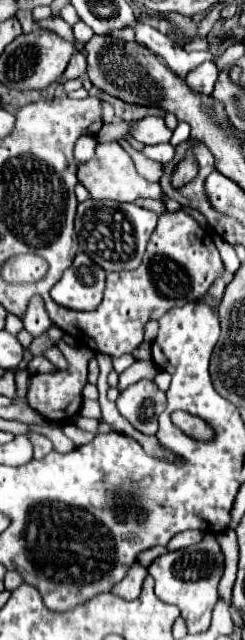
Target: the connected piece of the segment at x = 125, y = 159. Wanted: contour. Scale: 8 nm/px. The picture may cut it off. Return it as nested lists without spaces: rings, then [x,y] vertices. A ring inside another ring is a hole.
[[[116,141],[98,143],[94,159],[90,159],[88,163],[82,163],[78,167],[78,181],[88,189],[92,199],[112,199],[118,203],[134,203],[138,199],[146,199],[146,197],[160,199],[160,183],[152,183],[152,181],[144,179],[136,171],[132,157]]]

